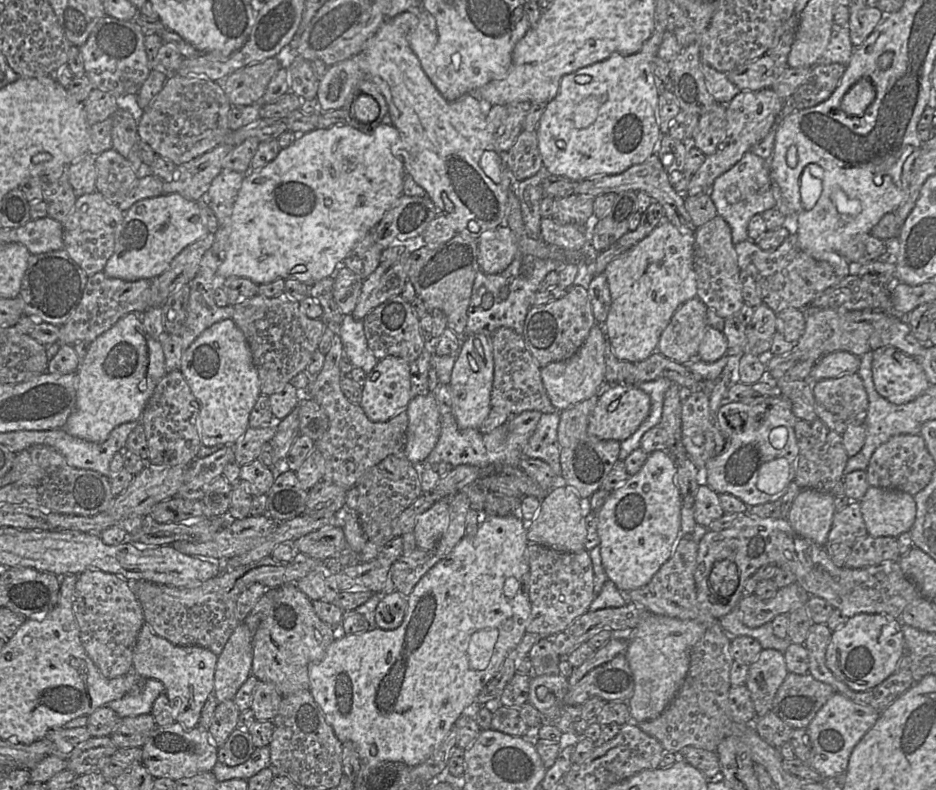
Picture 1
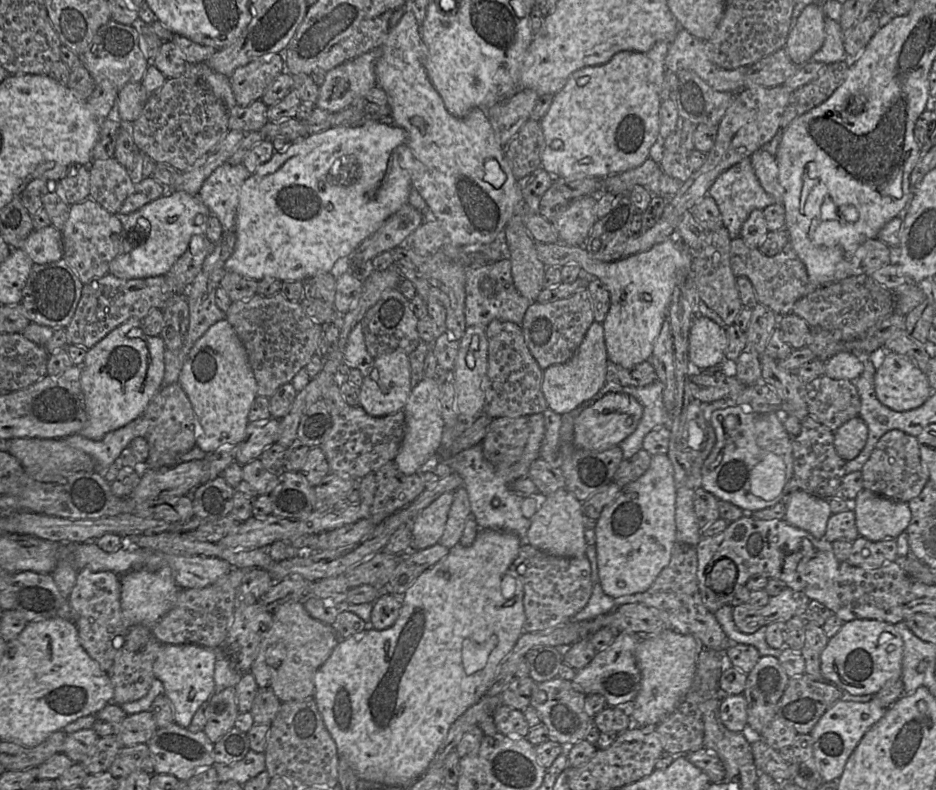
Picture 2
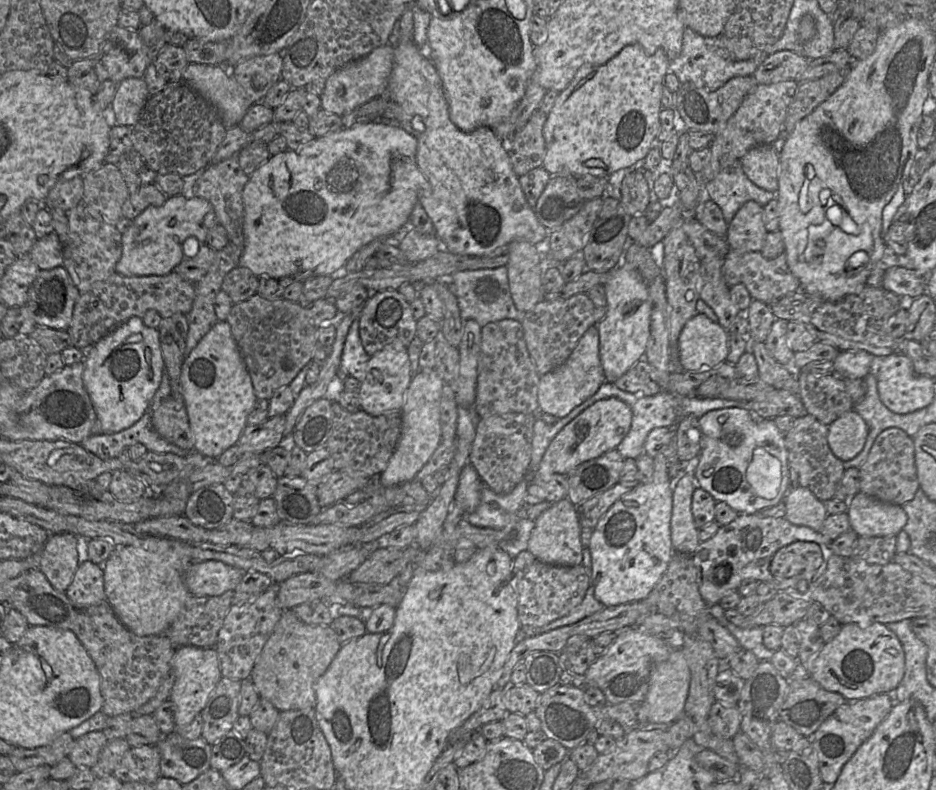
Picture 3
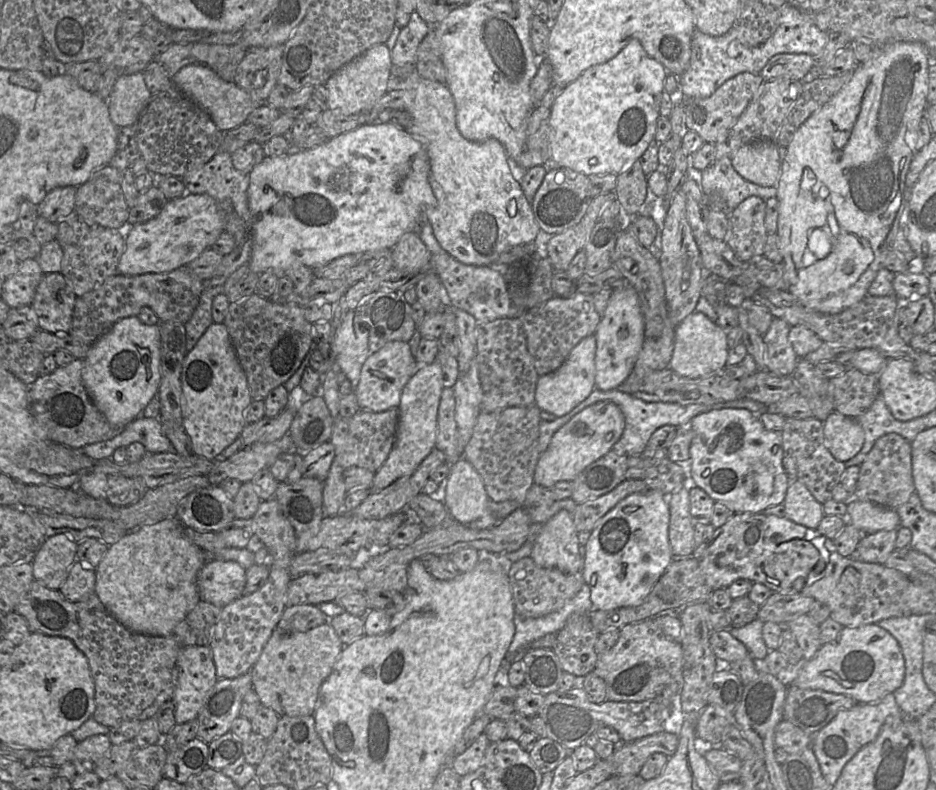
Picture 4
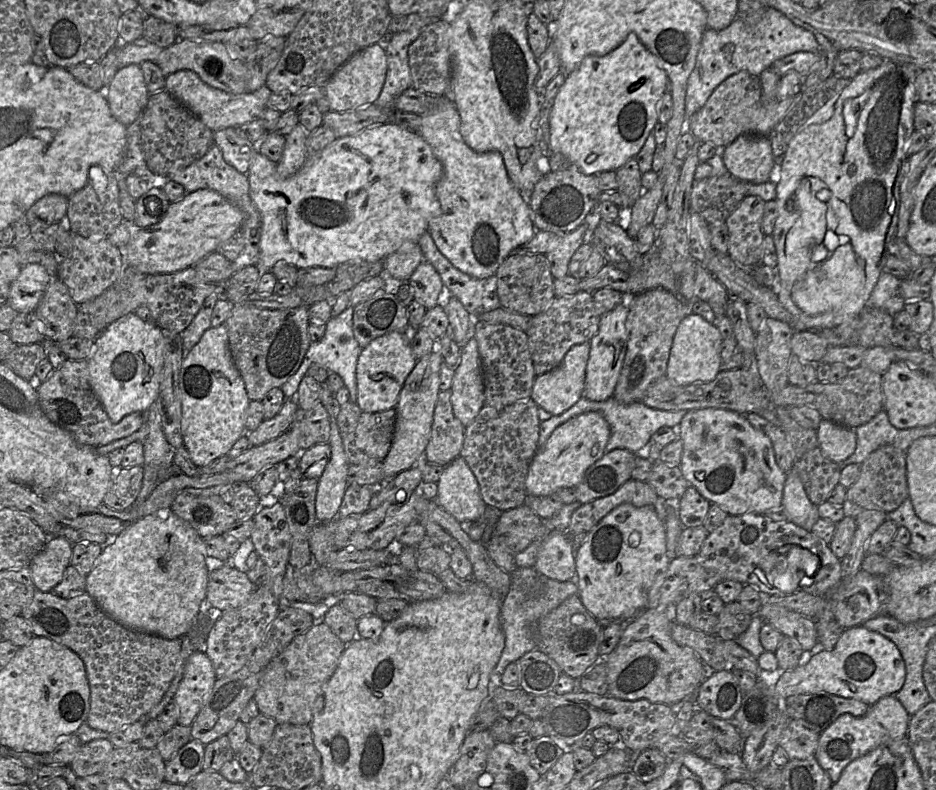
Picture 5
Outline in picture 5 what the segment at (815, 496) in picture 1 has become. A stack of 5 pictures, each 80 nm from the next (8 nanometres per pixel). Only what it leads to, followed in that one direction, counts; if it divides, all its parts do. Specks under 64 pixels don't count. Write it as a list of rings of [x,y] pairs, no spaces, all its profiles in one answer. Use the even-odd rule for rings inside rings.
[[[793,469],[786,475],[782,506],[788,521],[811,531],[820,518],[815,506],[809,499],[799,474]]]

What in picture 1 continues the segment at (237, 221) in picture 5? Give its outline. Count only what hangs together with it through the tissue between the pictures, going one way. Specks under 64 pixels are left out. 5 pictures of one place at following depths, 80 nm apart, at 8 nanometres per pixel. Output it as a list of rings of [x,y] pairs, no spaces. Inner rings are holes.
[[[178,193],[161,194],[134,203],[124,212],[114,253],[103,273],[125,281],[154,279],[168,269],[172,260],[187,246],[208,232],[200,217],[199,202]]]

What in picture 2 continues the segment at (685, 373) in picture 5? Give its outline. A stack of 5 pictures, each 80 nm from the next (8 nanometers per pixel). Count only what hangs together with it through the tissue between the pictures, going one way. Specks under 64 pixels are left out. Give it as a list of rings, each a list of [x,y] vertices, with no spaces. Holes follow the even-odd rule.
[[[702,315],[693,320],[689,331],[688,356],[694,369],[706,370],[721,365],[727,346],[725,327]]]

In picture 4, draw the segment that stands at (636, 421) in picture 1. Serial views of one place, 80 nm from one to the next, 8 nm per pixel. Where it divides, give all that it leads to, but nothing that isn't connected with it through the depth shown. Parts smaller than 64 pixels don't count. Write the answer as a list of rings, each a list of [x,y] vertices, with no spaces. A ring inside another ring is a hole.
[[[602,401],[585,408],[553,435],[547,450],[537,462],[534,484],[552,488],[559,481],[573,482],[587,466],[612,450],[624,428],[624,415],[615,403]]]

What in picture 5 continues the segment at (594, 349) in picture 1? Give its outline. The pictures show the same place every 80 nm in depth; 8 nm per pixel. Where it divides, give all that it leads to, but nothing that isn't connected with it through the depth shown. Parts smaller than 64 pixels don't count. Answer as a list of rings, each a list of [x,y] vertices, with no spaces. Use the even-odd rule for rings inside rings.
[[[590,342],[573,346],[559,366],[550,372],[536,376],[530,399],[554,416],[560,415],[572,407],[583,395],[589,353]]]

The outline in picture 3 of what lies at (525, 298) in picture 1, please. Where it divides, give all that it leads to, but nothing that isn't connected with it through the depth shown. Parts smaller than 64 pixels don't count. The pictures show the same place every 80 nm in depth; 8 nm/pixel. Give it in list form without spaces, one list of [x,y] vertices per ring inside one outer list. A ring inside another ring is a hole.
[[[506,265],[496,268],[459,271],[445,279],[450,290],[457,297],[463,321],[473,319],[481,327],[487,323],[503,319],[513,319],[520,323],[522,322],[525,313],[518,310],[513,302]]]

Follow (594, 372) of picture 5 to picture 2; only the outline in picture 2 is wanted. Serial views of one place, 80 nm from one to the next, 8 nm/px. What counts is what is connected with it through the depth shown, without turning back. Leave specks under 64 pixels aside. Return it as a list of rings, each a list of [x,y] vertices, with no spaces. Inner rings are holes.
[[[677,236],[655,244],[649,250],[621,258],[617,261],[602,262],[592,258],[584,246],[571,246],[562,242],[536,242],[538,258],[547,267],[563,267],[571,261],[580,264],[584,275],[601,280],[610,293],[610,309],[603,321],[604,339],[608,360],[630,369],[650,359],[655,341],[661,331],[662,324],[668,318],[668,307],[672,293],[676,287],[676,273],[682,268],[682,248],[687,247]]]

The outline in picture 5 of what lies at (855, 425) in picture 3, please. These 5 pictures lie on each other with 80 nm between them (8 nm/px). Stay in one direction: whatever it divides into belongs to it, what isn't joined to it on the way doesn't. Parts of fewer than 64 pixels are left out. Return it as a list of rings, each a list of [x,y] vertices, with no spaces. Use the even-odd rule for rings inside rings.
[[[830,420],[821,421],[817,436],[823,454],[835,463],[842,463],[856,449],[855,429],[841,426]]]

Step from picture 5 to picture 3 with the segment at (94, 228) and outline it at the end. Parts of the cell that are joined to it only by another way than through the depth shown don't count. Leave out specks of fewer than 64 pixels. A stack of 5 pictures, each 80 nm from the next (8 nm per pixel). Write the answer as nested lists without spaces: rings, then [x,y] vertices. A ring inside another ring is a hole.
[[[104,163],[83,177],[82,203],[98,220],[115,225],[123,218],[122,207],[130,193],[117,165]]]

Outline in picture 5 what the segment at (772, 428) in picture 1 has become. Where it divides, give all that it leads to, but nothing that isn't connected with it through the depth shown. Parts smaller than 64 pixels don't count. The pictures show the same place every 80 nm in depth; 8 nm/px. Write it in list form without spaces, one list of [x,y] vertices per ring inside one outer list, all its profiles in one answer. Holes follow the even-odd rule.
[[[704,408],[689,410],[681,423],[677,428],[678,437],[683,442],[683,454],[680,463],[680,468],[685,479],[690,483],[690,485],[698,490],[698,492],[705,497],[712,504],[719,505],[724,509],[729,515],[743,515],[745,513],[757,513],[764,514],[767,510],[772,508],[778,508],[782,506],[783,492],[786,482],[786,475],[780,466],[778,465],[775,457],[775,452],[771,439],[766,435],[765,432],[755,429],[750,422],[747,420],[746,416],[734,411],[716,408]]]

